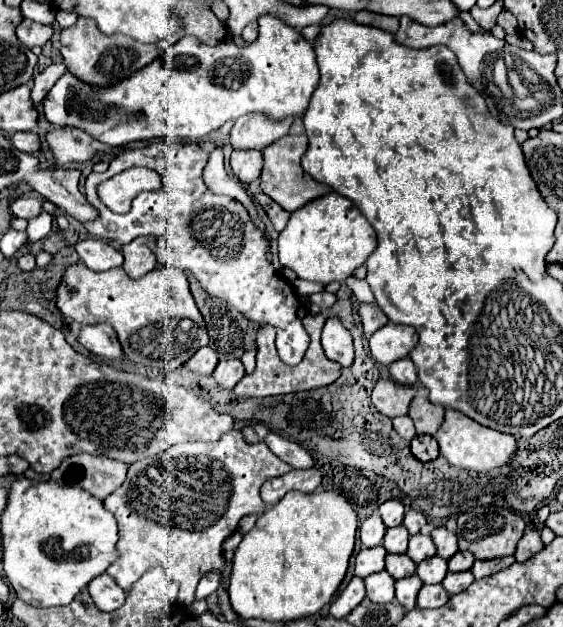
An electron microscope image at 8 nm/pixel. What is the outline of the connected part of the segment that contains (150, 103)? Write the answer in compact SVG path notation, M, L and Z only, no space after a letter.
M267 16L267 18L259 18L259 36L255 42L247 44L247 46L207 46L203 42L199 42L197 38L193 36L185 36L181 38L175 46L169 46L157 60L153 60L149 66L141 68L137 74L133 74L133 78L127 78L125 82L119 82L117 86L111 86L109 90L95 90L95 88L89 88L89 86L83 86L81 80L73 78L69 72L65 72L57 84L51 88L51 92L45 96L43 100L43 110L45 110L45 118L51 122L51 124L57 124L57 126L77 126L77 128L83 128L85 132L93 134L97 140L105 142L105 144L113 144L113 146L125 146L129 142L137 142L137 140L151 140L151 138L169 138L169 140L201 140L205 138L207 134L211 134L213 130L221 128L225 122L229 120L237 120L241 116L247 116L247 114L263 114L265 118L269 120L283 120L287 116L291 118L303 118L307 108L309 108L309 102L311 102L311 96L315 92L319 84L319 66L317 66L317 58L315 58L315 52L313 52L313 46L309 42L305 42L305 38L295 32L293 28L285 26L281 20L273 18L273 16Z

